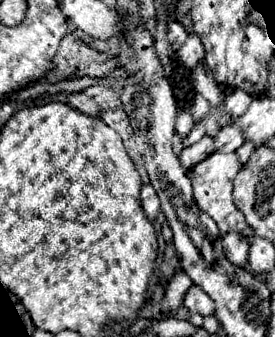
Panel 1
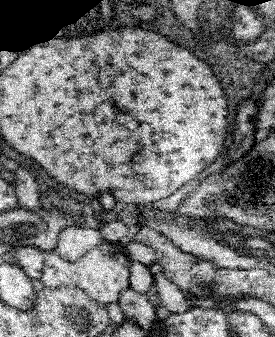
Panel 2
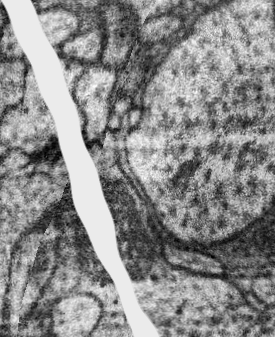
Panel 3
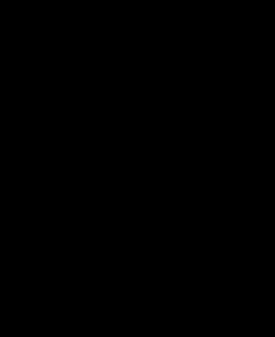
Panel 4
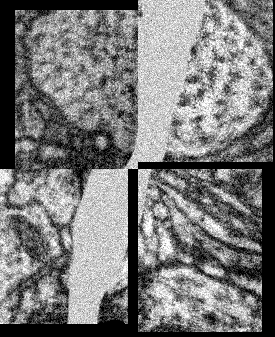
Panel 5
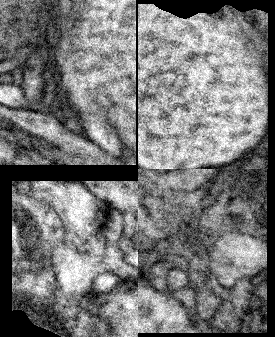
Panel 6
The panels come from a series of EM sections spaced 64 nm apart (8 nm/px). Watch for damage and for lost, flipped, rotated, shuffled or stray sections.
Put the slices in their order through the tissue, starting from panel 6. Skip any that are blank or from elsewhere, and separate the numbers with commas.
6, 1, 5, 2, 3

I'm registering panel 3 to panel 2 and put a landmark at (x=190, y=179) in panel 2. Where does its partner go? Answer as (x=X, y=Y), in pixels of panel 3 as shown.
(x=146, y=199)

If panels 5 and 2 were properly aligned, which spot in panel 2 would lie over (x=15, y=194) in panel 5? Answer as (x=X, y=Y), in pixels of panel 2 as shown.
(x=46, y=271)

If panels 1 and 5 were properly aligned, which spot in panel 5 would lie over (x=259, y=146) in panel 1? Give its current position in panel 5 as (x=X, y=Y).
(x=61, y=240)

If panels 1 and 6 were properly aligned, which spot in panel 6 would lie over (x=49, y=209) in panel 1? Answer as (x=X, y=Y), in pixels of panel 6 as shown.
(x=176, y=73)

